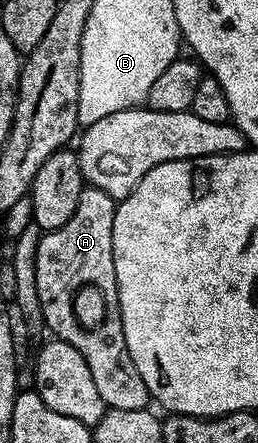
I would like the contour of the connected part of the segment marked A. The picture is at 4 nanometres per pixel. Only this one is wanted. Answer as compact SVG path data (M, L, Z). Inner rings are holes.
M93 187L83 188L72 219L68 219L64 227L41 234L42 242L34 257L34 281L38 284L37 300L40 305L62 305L62 309L66 309L58 321L70 321L70 325L53 325L49 332L54 334L57 329L62 329L61 340L80 351L90 375L90 385L93 392L94 389L98 392L103 406L120 411L136 411L147 408L152 398L148 387L144 387L144 379L140 379L140 371L136 371L136 363L132 363L132 353L126 350L124 343L123 319L118 306L116 258L112 251L112 223L115 216L115 198ZM54 289L62 291L62 301L54 301ZM94 289L105 294L105 320L93 325L82 325L82 321L90 321L90 313L77 313L76 305L80 304L82 309L93 305Z

